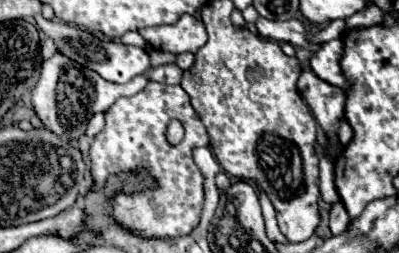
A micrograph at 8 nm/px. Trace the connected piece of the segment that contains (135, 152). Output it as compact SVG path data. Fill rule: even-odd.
M148 83L140 93L122 97L118 99L108 111L106 111L106 127L94 137L94 143L90 147L90 159L92 159L92 177L96 185L100 187L110 175L118 171L130 171L144 167L148 169L156 181L158 189L156 191L146 191L146 193L136 193L136 195L118 195L114 199L114 215L120 223L128 225L130 229L138 231L144 237L178 237L178 235L188 235L200 221L198 211L202 209L202 175L192 161L192 149L198 145L208 145L208 133L198 115L194 113L190 105L190 97L180 85L164 85L164 83ZM176 119L184 127L184 139L178 145L170 145L166 139L166 129L170 121Z

